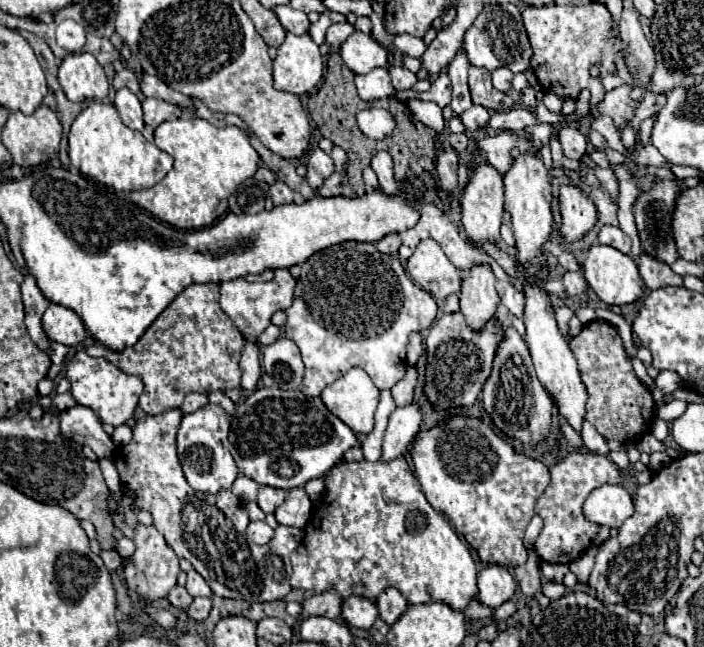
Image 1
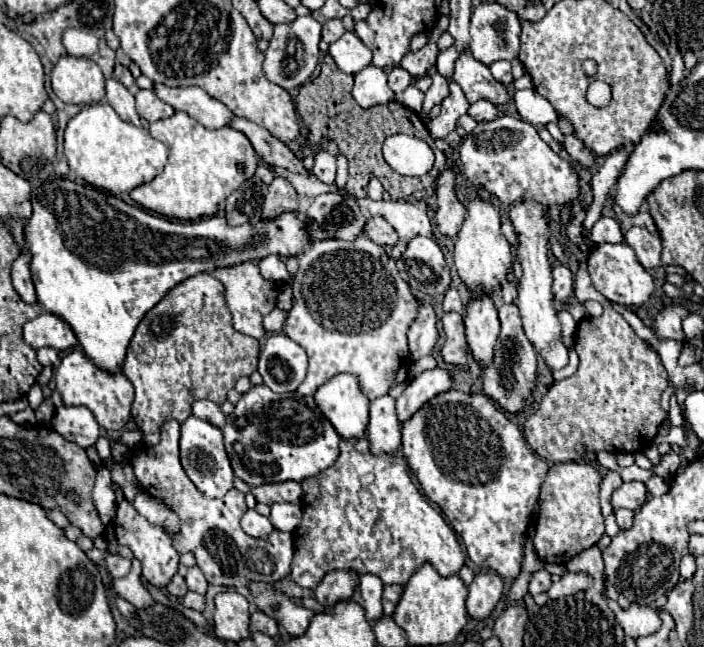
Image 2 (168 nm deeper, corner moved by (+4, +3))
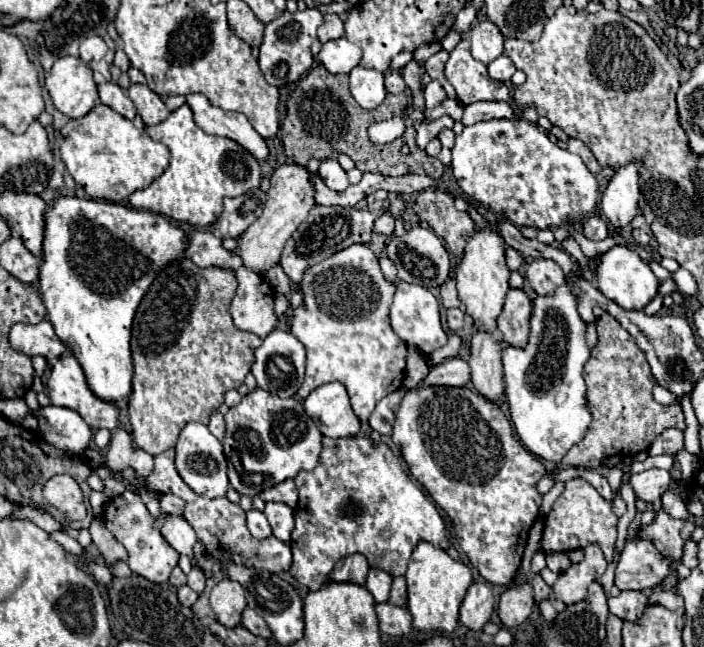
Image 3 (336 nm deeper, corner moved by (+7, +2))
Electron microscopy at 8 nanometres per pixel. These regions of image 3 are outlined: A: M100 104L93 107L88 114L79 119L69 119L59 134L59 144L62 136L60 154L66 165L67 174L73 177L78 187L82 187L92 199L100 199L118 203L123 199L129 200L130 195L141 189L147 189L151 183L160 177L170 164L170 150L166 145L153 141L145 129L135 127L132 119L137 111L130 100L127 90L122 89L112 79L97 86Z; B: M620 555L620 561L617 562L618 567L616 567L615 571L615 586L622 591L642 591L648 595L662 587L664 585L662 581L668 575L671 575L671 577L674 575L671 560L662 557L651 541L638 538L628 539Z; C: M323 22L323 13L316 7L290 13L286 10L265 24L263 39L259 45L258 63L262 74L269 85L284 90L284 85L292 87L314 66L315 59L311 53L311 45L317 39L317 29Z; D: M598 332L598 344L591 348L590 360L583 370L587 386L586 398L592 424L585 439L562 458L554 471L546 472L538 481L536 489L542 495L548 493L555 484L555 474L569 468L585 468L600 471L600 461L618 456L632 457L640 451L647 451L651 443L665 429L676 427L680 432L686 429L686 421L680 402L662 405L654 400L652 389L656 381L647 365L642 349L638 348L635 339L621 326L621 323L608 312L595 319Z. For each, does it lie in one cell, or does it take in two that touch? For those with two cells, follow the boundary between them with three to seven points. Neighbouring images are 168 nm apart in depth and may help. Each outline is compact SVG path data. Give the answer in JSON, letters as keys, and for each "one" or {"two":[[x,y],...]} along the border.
{"A":{"two":[[100,103],[113,108],[131,120]]},"B":"one","C":"one","D":"one"}

